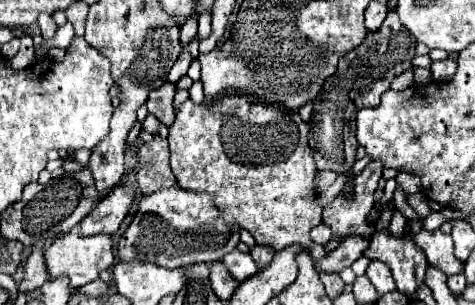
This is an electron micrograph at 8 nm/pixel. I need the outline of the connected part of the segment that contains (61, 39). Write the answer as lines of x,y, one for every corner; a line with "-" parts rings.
66,21
64,25
60,25
60,27
56,29
56,33
54,33
52,39
44,39
44,49
50,49
50,47
62,47
62,49
66,49
66,47
70,45
72,37
74,37
72,23

